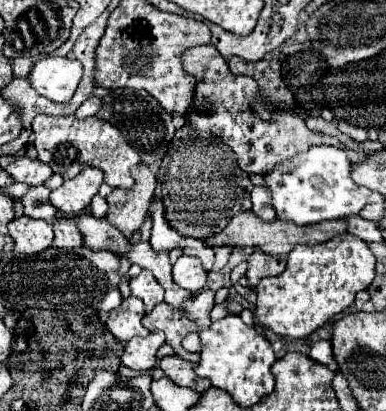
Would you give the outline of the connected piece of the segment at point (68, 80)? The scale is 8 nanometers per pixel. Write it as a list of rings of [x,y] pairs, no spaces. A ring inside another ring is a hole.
[[[43,57],[35,61],[35,65],[31,67],[29,83],[39,95],[55,103],[65,103],[73,97],[81,73],[83,73],[83,65],[77,59]]]

